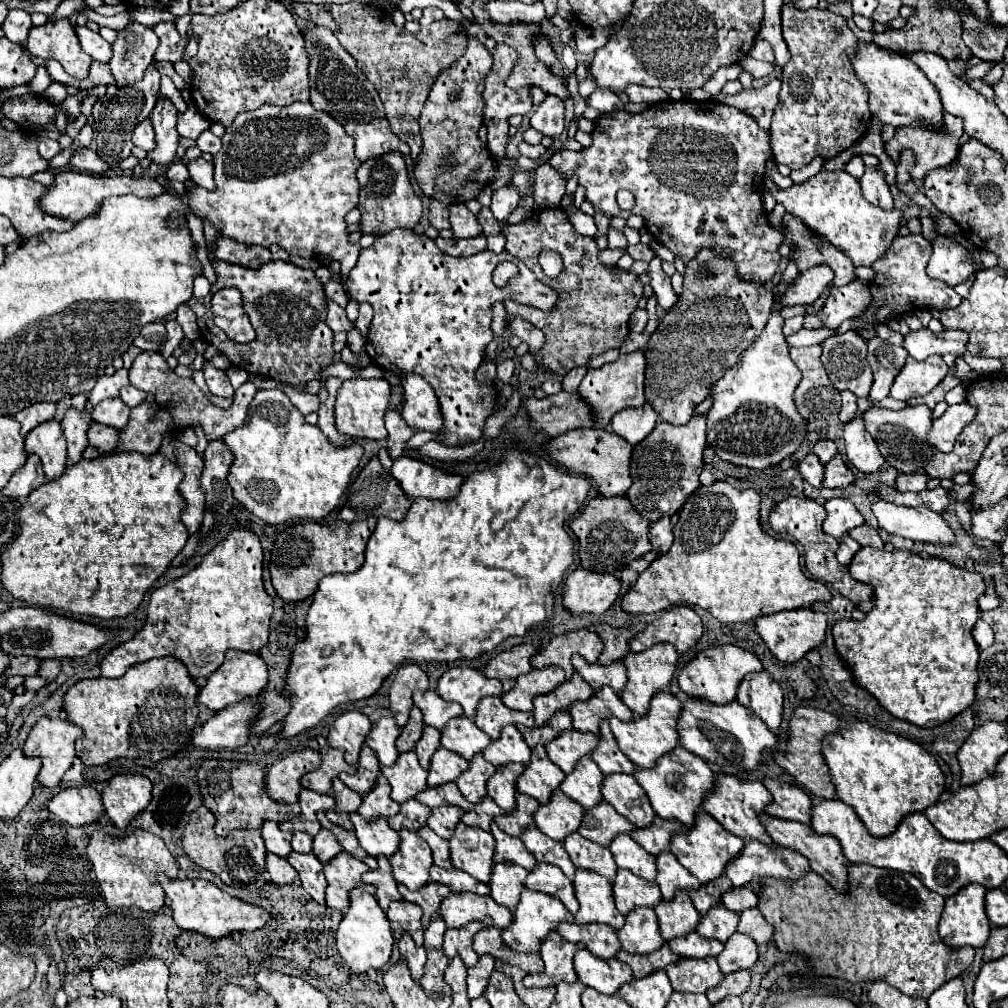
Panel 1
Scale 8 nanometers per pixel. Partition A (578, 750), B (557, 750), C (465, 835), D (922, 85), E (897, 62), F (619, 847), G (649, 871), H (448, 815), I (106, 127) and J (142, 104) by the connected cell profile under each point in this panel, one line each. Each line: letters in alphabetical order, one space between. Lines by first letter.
A B
C
D E
F G
H
I J

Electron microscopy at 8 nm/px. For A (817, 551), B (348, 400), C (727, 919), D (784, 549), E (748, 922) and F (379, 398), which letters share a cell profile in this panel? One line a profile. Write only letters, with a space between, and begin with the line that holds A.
A
B F
C
D
E

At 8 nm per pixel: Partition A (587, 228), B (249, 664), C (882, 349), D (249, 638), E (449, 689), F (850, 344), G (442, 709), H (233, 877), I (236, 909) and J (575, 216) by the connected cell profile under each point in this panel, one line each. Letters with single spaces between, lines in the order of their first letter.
A J
B
C
D
E
F
G
H
I

